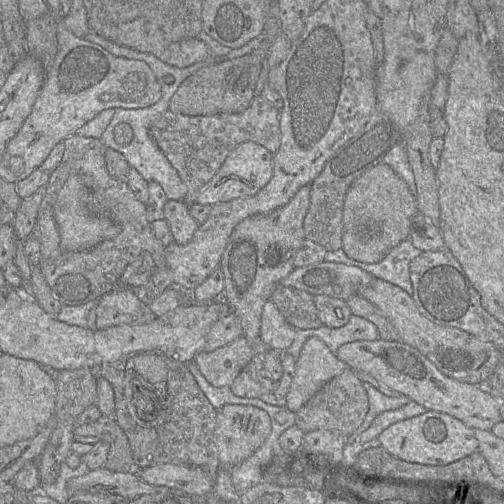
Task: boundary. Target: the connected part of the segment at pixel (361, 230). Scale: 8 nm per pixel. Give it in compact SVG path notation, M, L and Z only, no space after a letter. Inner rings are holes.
M379 164L363 173L349 188L343 206L342 248L359 262L374 264L384 259L400 242L409 239L414 217L419 213L416 197L406 182L387 164Z

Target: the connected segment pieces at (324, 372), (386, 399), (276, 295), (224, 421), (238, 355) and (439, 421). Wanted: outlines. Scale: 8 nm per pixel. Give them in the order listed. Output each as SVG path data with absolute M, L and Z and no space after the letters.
M317 337L308 338L296 358L295 374L285 396L286 408L296 413L331 379L350 368Z
M369 381L362 382L362 384L368 395L369 409L365 419L358 428L357 435L355 437L353 437L353 434L347 436L347 443L355 442L381 413L400 408L411 401L405 395L387 396L376 389Z
M278 285L270 300L296 329L316 329L324 325L315 306L314 296L304 290Z
M227 404L217 411L215 444L218 459L229 470L249 458L259 449L271 433L271 419L264 410L243 404Z
M243 336L211 352L200 351L194 358L200 372L215 387L230 386L255 355L255 347Z
M434 410L390 425L377 441L388 453L401 460L433 466L448 465L469 456L478 450L479 445L474 429L449 414Z

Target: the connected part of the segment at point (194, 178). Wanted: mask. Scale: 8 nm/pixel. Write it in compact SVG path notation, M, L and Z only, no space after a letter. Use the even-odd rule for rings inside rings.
M255 95L248 109L241 113L217 113L207 116L187 116L167 110L150 127L150 135L165 154L171 165L177 170L181 180L187 187L183 199L187 204L194 204L195 197L214 177L224 161L239 144L255 142L275 154L281 144L280 110L273 107L260 95Z

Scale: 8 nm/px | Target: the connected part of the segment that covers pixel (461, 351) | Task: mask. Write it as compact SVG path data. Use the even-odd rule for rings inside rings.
M374 277L359 294L383 312L398 332L400 342L417 349L450 378L484 386L501 360L501 351L494 343L482 341L463 330L430 321L419 311L412 296L394 284Z

